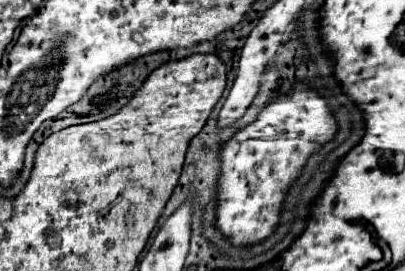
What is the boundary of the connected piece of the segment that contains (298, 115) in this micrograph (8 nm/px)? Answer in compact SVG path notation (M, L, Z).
M294 89L292 97L272 101L256 121L252 121L246 129L238 131L222 149L222 175L218 181L218 229L232 239L234 245L250 245L266 239L274 227L278 225L278 213L282 207L282 199L290 183L298 177L302 165L322 143L330 141L336 133L336 123L324 99L308 89Z

